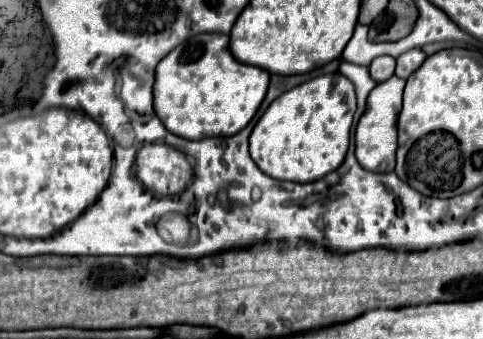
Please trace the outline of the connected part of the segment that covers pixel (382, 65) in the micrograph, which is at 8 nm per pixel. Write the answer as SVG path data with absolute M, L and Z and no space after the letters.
M381 55L381 57L373 59L369 65L369 73L371 73L371 79L377 83L387 81L395 73L395 59L389 55Z

